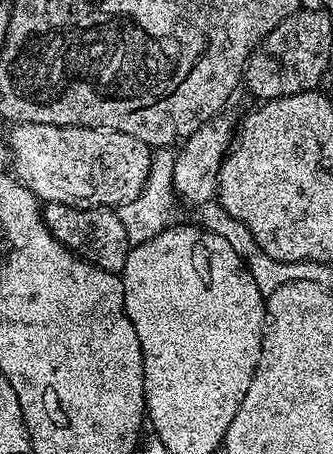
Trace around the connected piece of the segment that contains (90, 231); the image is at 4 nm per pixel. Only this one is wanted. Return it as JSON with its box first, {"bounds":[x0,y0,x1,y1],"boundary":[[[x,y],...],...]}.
{"bounds":[42,202,130,274],"boundary":[[[50,202],[43,207],[42,213],[50,233],[73,254],[80,255],[86,261],[93,262],[98,268],[108,270],[112,274],[120,274],[123,271],[130,243],[115,209],[95,206],[89,210],[80,210],[76,206]]]}

